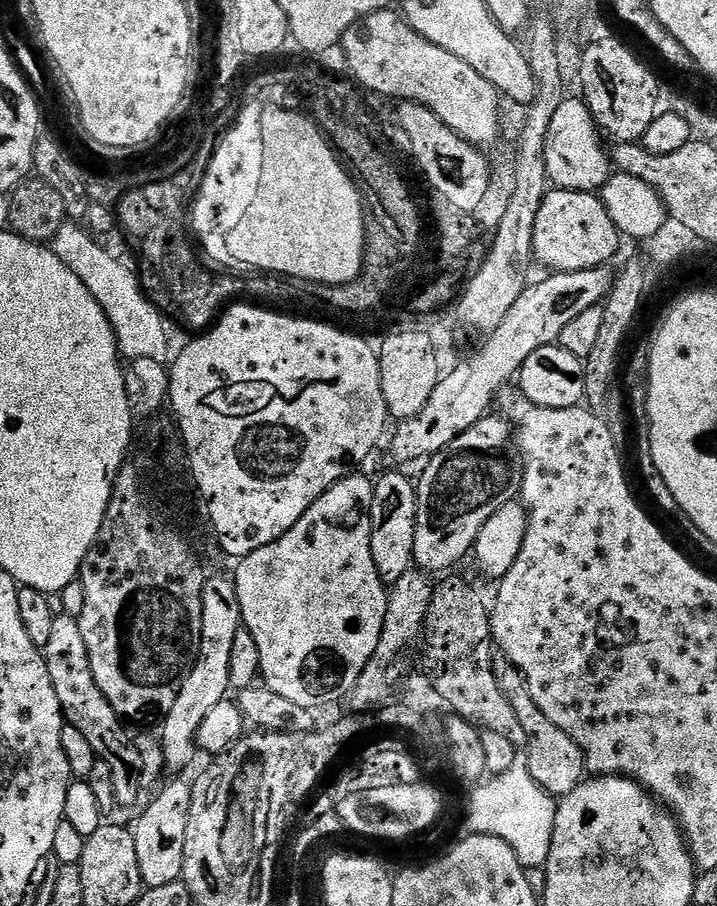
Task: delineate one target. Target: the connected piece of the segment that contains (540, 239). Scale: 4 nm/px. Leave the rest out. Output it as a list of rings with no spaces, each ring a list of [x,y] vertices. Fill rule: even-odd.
[[[552,190],[544,197],[534,224],[533,250],[537,265],[545,264],[552,272],[577,272],[587,268],[598,268],[609,263],[608,259],[620,248],[622,233],[612,220],[603,199],[591,192],[575,190]]]

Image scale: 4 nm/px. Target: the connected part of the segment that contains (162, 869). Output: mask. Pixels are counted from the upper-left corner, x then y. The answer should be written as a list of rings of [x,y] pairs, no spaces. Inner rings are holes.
[[[174,780],[153,800],[134,824],[138,846],[138,870],[142,870],[145,889],[177,883],[184,875],[188,811],[192,805],[192,784]]]

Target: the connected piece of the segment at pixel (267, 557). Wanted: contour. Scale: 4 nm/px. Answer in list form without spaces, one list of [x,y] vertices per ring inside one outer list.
[[[345,475],[343,480],[326,490],[313,502],[310,510],[302,514],[302,518],[282,538],[270,542],[270,546],[262,546],[262,550],[254,550],[249,556],[243,557],[234,571],[238,602],[240,603],[240,619],[243,627],[254,634],[254,642],[258,642],[260,655],[260,676],[263,683],[274,694],[282,694],[282,698],[290,698],[290,702],[298,702],[298,706],[323,710],[327,704],[336,704],[340,699],[351,693],[352,687],[358,682],[362,670],[370,662],[374,650],[378,650],[378,638],[382,638],[382,628],[386,622],[389,589],[385,580],[380,577],[378,566],[374,564],[372,549],[372,533],[374,531],[374,509],[376,506],[376,486],[364,476]]]

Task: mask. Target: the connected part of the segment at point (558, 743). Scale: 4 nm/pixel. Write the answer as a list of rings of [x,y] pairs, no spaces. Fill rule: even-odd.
[[[511,666],[505,668],[505,672],[503,669],[499,673],[500,685],[504,687],[504,693],[508,695],[508,700],[514,706],[528,735],[530,749],[532,748],[532,760],[530,759],[532,777],[554,798],[566,797],[586,779],[584,751],[570,734],[554,726],[554,722],[550,722],[550,718],[546,718],[546,714],[538,710],[534,698],[530,698],[530,690],[522,673]]]

